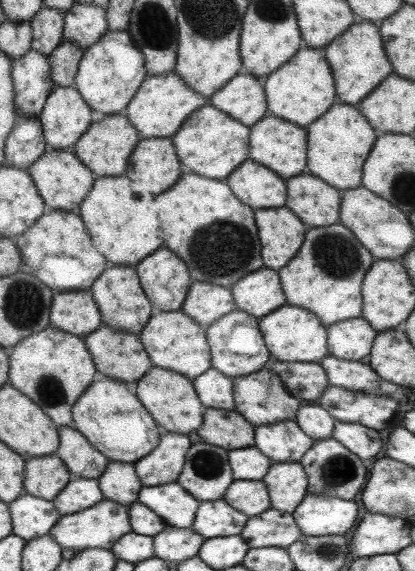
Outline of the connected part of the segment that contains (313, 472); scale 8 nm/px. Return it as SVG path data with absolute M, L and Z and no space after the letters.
M333 437L314 441L298 462L307 477L306 494L324 494L345 500L351 500L364 486L369 471L367 464L361 464L361 459L333 440Z

